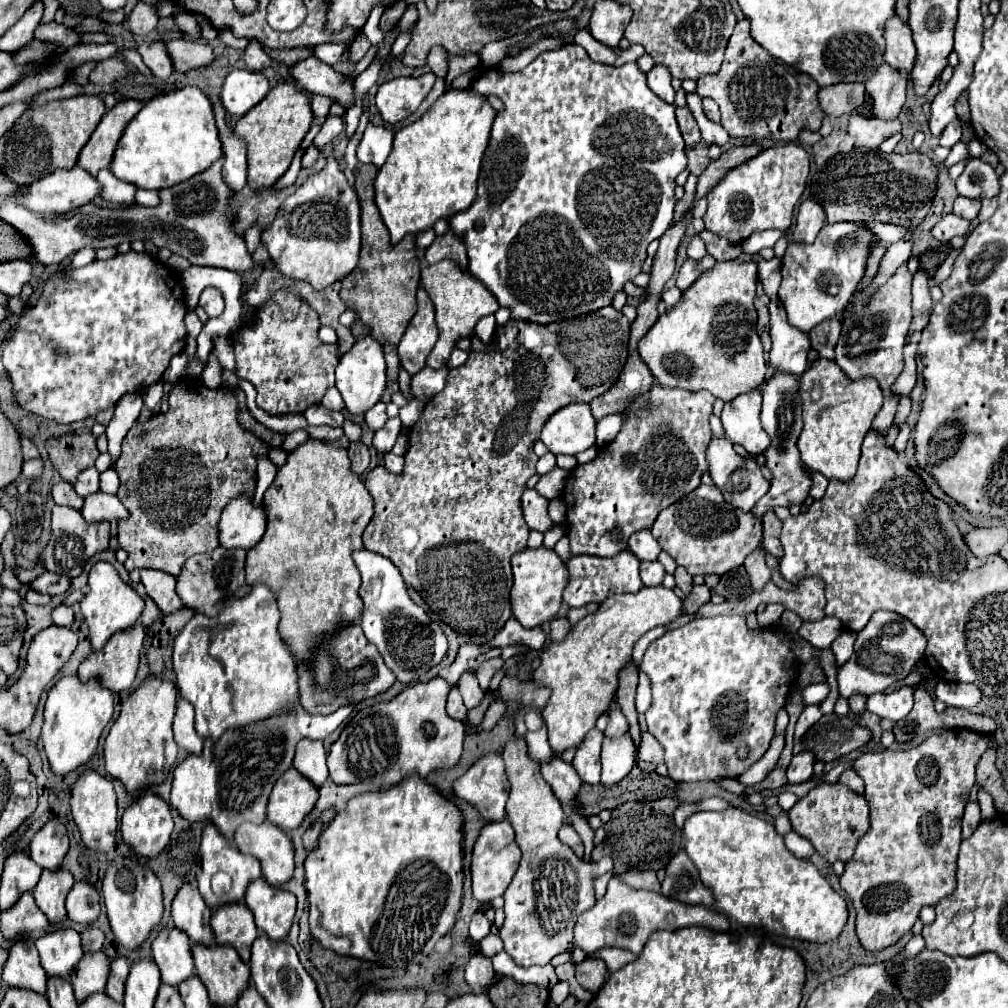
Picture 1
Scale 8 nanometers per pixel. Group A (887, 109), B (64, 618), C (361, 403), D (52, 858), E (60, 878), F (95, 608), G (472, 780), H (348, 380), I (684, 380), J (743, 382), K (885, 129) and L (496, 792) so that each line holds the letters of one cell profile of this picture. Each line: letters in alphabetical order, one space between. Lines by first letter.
A
B
C H
D
E
F
G L
I J
K

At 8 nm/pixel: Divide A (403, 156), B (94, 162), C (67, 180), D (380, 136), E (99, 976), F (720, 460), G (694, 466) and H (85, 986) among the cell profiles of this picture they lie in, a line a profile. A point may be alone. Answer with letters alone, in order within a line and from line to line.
A
B
C
D
E H
F
G

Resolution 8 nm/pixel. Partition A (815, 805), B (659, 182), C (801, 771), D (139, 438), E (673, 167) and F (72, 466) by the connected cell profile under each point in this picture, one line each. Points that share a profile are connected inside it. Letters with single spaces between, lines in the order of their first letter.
A
B E
C
D
F

